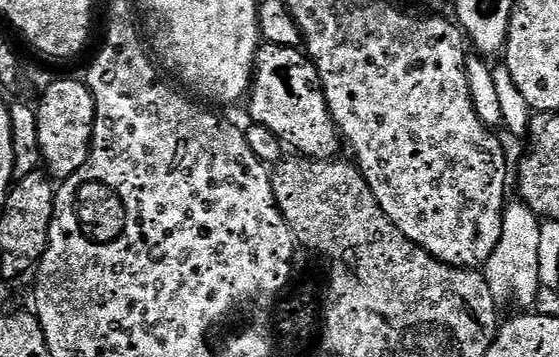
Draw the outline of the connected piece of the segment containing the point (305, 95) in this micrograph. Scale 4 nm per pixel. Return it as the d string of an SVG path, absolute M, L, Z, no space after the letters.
M264 42L255 53L255 71L247 96L249 118L273 132L284 146L314 160L332 160L341 137L329 114L316 65L302 50Z

